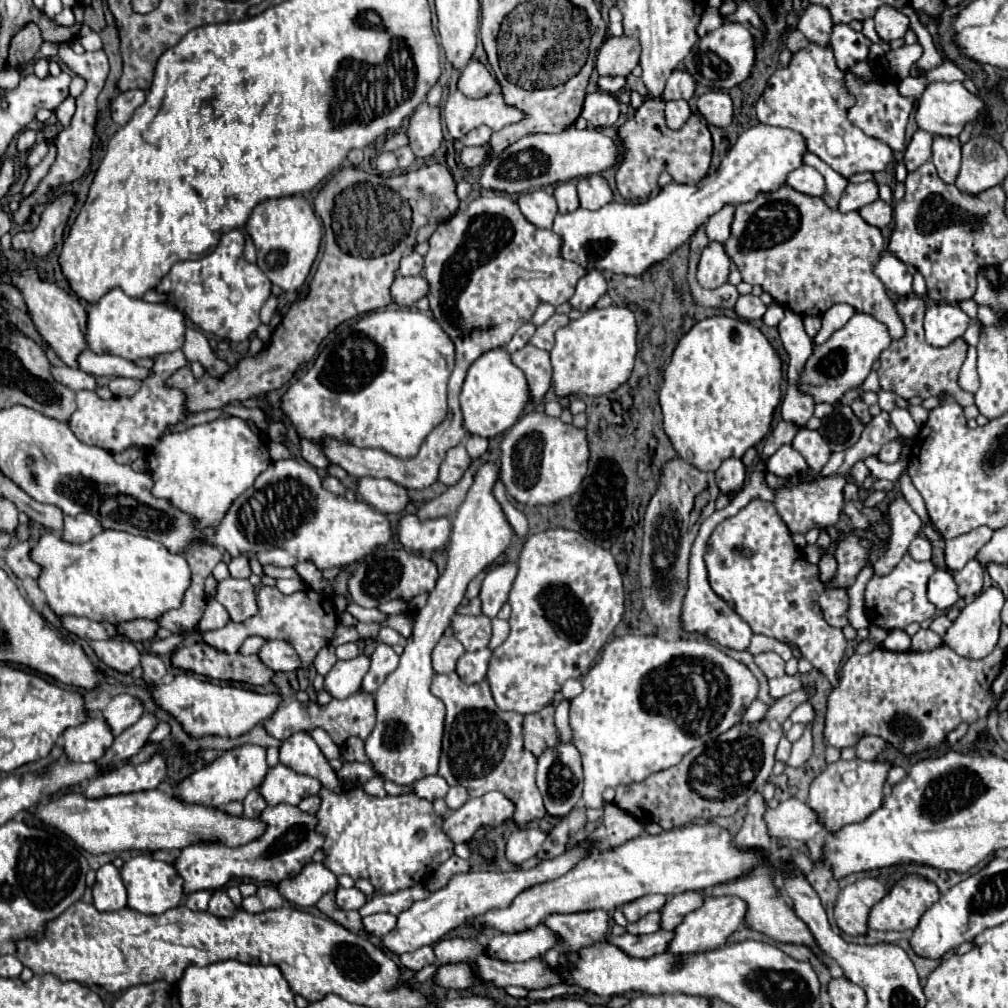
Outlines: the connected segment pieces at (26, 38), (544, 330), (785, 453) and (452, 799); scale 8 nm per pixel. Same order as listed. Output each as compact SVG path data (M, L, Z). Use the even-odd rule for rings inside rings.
M26 23L12 37L8 65L26 65L28 61L32 61L36 57L36 53L40 51L40 45L42 45L42 35L40 35L38 25Z
M552 315L544 325L540 325L538 329L536 329L536 333L534 333L534 337L530 339L530 343L534 345L534 347L538 347L538 349L546 349L546 351L550 351L552 347L554 347L554 333L560 329L560 327L564 327L564 325L568 325L568 315Z
M782 445L770 459L768 459L768 473L776 477L790 477L796 473L802 473L802 469L808 469L804 457L792 447Z
M456 785L456 787L450 787L450 791L448 791L448 795L446 795L446 805L450 807L450 809L458 809L458 807L462 807L466 801L468 801L468 791L466 791L466 787L462 787L462 785Z

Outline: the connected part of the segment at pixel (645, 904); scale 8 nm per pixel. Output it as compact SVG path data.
M644 895L640 899L634 899L634 901L626 903L622 907L622 913L632 923L632 921L638 921L640 917L644 917L650 911L660 911L664 903L666 903L666 895Z

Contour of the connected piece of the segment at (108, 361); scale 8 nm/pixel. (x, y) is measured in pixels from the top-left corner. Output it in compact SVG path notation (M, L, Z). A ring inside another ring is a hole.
M84 349L78 355L78 367L96 377L132 377L144 381L150 377L152 369L138 367L134 361L116 355L96 355L90 349Z

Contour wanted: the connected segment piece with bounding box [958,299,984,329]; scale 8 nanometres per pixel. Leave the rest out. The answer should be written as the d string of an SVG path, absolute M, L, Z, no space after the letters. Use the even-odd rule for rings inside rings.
M972 299L960 301L960 303L958 303L958 307L960 307L960 309L964 309L964 313L966 313L966 315L972 319L972 323L974 323L978 329L984 329L982 321L978 321L978 315L976 315L976 309L978 309L978 305L976 305Z

